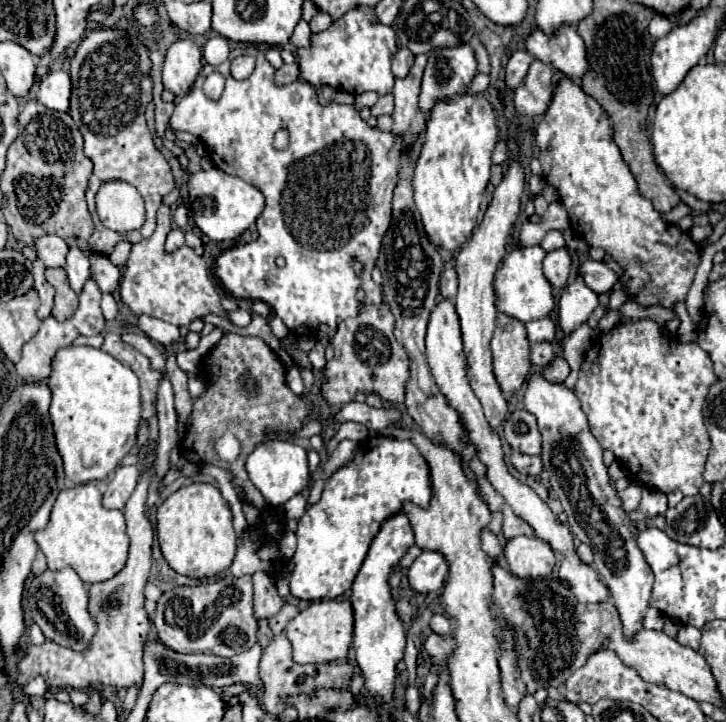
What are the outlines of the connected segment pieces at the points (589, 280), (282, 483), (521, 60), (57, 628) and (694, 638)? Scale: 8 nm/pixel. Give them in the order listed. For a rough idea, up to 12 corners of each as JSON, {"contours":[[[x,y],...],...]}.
{"contours":[[[584,260],[580,272],[596,294],[606,294],[618,274],[606,262]],[[266,440],[246,460],[252,484],[282,506],[310,484],[306,450]],[[516,50],[506,66],[506,86],[514,90],[528,74],[534,56]],[[72,568],[30,576],[26,600],[48,640],[88,648],[96,626]],[[680,626],[676,640],[682,646],[698,650],[700,630]]]}

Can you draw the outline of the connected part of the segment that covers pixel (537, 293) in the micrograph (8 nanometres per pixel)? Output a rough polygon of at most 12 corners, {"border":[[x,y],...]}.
{"border":[[520,246],[496,270],[496,308],[520,322],[554,308],[544,250]]}

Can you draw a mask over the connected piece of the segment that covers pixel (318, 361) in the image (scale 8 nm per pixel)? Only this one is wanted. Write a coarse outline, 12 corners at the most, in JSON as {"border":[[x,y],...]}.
{"border":[[320,342],[310,350],[310,362],[316,370],[324,370],[324,346]]}

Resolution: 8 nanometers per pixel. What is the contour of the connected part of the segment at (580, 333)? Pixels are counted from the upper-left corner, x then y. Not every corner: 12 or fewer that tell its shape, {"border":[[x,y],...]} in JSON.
{"border":[[584,322],[564,342],[570,376],[564,386],[574,388],[580,362],[594,344],[594,330]]}

